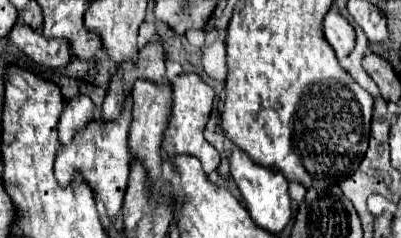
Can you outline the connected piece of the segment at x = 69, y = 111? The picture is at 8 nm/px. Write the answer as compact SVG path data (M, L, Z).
M77 94L71 100L65 100L65 108L63 108L63 114L61 114L59 124L57 124L59 140L63 144L71 142L73 134L79 128L83 128L89 120L93 120L93 116L95 116L95 106L93 106L89 96Z

